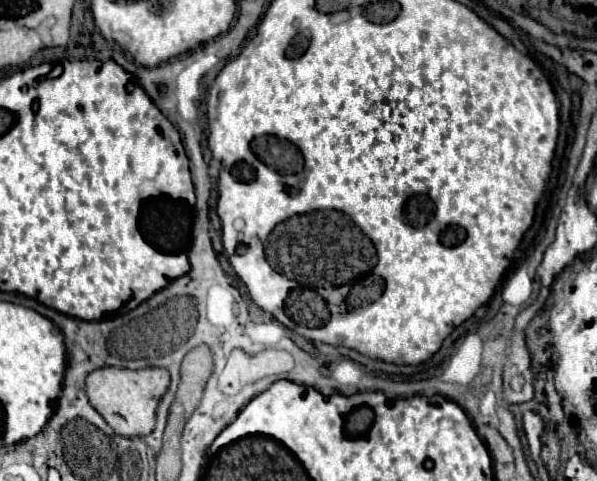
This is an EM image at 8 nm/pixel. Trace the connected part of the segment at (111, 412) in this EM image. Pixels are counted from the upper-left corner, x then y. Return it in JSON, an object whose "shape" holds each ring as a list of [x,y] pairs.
{"shape":[[[101,367],[87,375],[87,397],[89,403],[101,413],[101,417],[113,427],[117,435],[135,437],[149,435],[155,427],[155,409],[169,387],[169,371],[159,367],[149,369],[117,369]]]}

